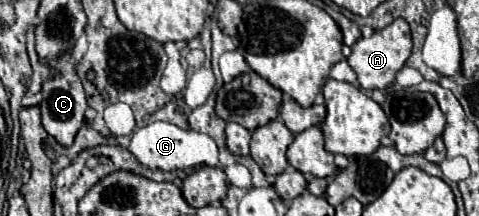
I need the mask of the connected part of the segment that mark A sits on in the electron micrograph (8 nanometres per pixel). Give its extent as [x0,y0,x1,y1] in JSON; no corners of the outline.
[347,18,411,90]

